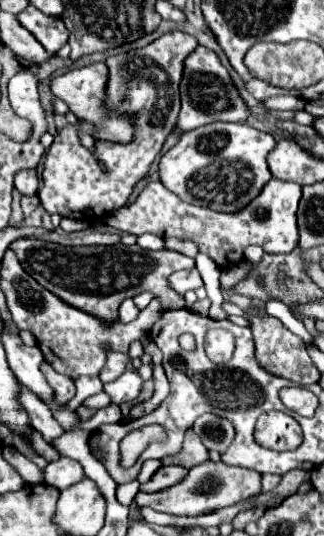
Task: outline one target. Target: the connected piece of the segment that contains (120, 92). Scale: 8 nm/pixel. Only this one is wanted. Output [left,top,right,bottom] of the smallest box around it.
[39,31,197,221]

